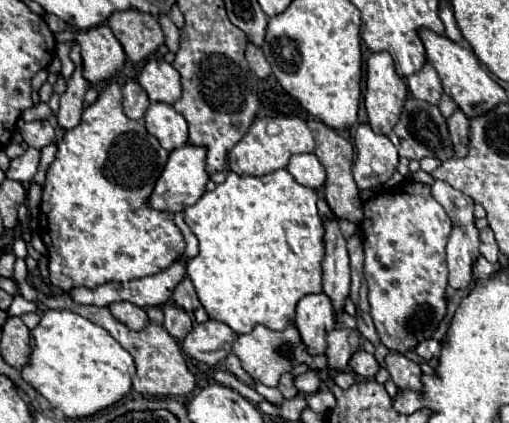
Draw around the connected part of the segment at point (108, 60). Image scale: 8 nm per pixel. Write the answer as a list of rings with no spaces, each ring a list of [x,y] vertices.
[[[108,26],[76,32],[76,42],[82,48],[82,76],[92,86],[112,80],[122,70],[126,54]]]

